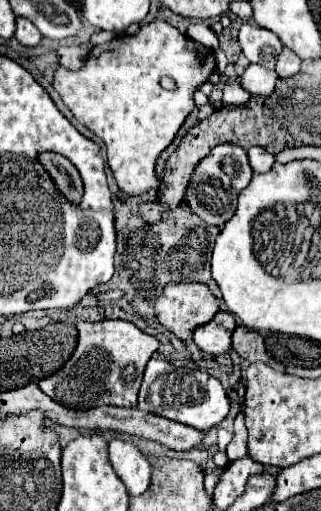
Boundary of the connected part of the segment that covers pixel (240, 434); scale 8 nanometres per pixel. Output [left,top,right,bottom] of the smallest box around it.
[226,414,249,465]

